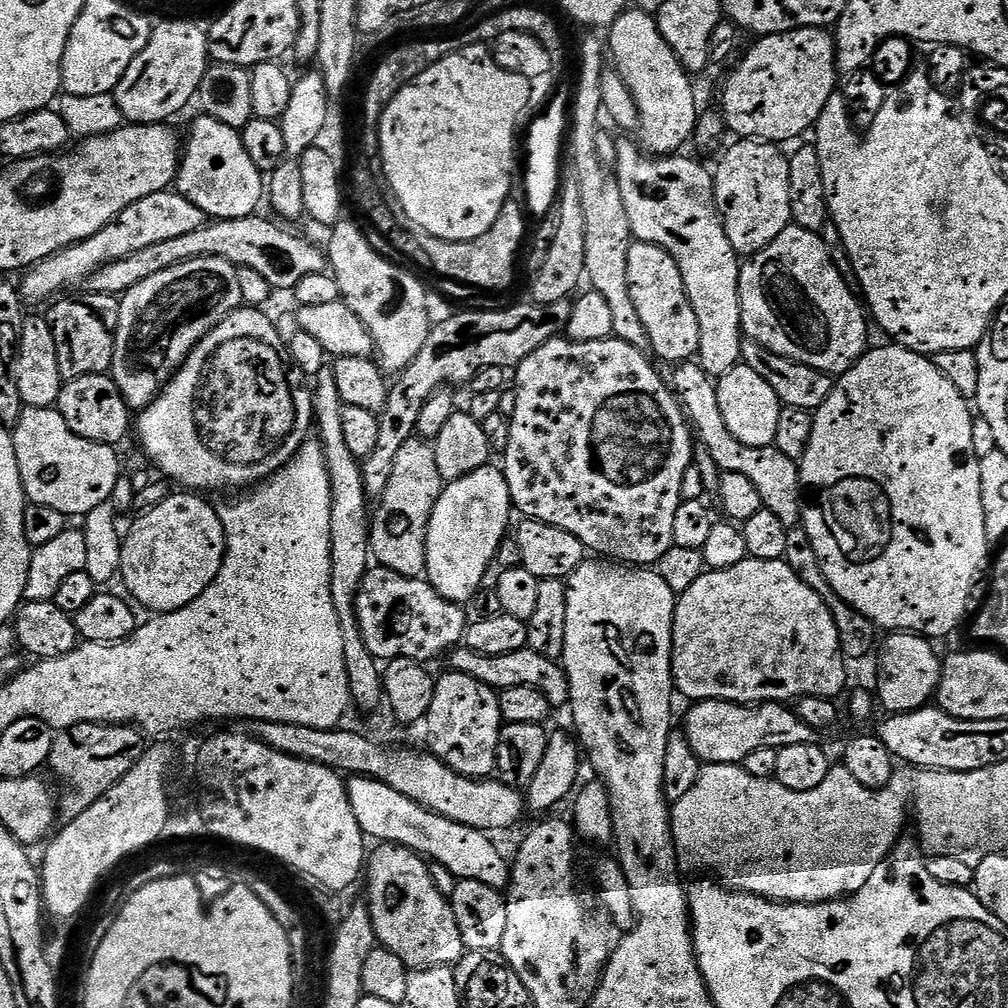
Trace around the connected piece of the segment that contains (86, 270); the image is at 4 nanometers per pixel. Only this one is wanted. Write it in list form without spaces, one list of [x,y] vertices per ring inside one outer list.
[[[165,190],[158,194],[150,194],[126,206],[126,210],[122,210],[107,226],[98,230],[98,234],[33,264],[23,273],[24,281],[19,281],[20,295],[29,305],[40,304],[48,299],[51,301],[67,293],[64,292],[67,288],[76,288],[79,284],[81,287],[102,266],[118,262],[130,254],[138,254],[138,250],[146,250],[146,246],[154,246],[157,242],[170,242],[170,238],[182,238],[182,234],[191,234],[205,222],[204,211],[180,195],[179,191]]]

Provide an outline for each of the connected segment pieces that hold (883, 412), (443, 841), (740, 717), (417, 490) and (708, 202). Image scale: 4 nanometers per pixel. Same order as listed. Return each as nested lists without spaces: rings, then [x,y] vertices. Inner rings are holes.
[[[895,342],[889,345],[889,348],[873,347],[865,351],[852,369],[835,381],[830,398],[826,398],[821,408],[815,409],[808,449],[799,461],[800,483],[807,491],[808,488],[812,491],[812,505],[803,509],[802,525],[809,534],[817,557],[823,563],[826,579],[845,604],[872,621],[877,629],[888,628],[886,630],[893,633],[919,633],[923,637],[935,638],[959,626],[960,619],[968,612],[972,591],[988,564],[990,541],[986,534],[986,514],[982,502],[981,457],[974,450],[974,412],[954,382],[942,374],[935,359],[912,352],[909,348],[901,348]]]
[[[351,777],[347,785],[351,808],[354,810],[365,837],[374,838],[379,843],[400,844],[425,859],[431,860],[432,858],[431,861],[435,865],[446,868],[459,881],[480,881],[483,885],[488,885],[501,892],[511,884],[511,863],[508,858],[504,858],[501,850],[491,841],[493,839],[487,833],[474,827],[462,826],[461,823],[456,823],[452,819],[446,819],[445,816],[423,808],[381,780],[375,780],[372,777]]]
[[[702,700],[691,705],[684,720],[682,735],[704,764],[739,764],[754,754],[754,750],[788,746],[802,743],[815,744],[817,729],[807,724],[787,703],[773,702],[753,706],[735,704],[729,700]]]
[[[423,438],[407,440],[394,458],[389,484],[370,520],[370,552],[379,567],[389,568],[398,576],[425,575],[428,524],[445,485],[438,474],[438,462],[434,462],[432,444]]]
[[[624,138],[615,141],[617,158],[614,165],[614,175],[620,184],[622,198],[626,202],[626,218],[630,218],[632,235],[639,243],[657,244],[665,248],[678,262],[682,270],[682,280],[686,286],[686,294],[690,304],[694,306],[694,314],[698,314],[700,327],[700,351],[698,363],[706,369],[709,376],[719,378],[730,369],[741,363],[740,351],[745,342],[742,328],[742,310],[740,309],[740,265],[741,257],[736,255],[734,246],[730,246],[730,238],[726,238],[724,223],[716,208],[714,186],[716,181],[713,173],[708,172],[696,160],[691,160],[685,154],[661,156],[649,155],[642,150],[635,139]]]

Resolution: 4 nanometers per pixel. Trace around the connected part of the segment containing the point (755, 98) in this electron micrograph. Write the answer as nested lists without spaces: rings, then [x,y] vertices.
[[[799,28],[777,36],[759,37],[755,43],[744,57],[739,57],[740,65],[724,84],[719,105],[722,115],[737,137],[765,142],[792,140],[815,125],[828,99],[837,91],[833,33],[823,28]]]

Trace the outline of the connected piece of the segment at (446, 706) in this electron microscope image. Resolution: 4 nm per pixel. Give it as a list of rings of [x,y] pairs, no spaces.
[[[445,671],[446,674],[437,679],[434,690],[434,702],[430,702],[430,710],[426,717],[428,724],[428,744],[431,755],[437,756],[443,764],[448,764],[458,774],[488,778],[496,772],[496,755],[498,754],[498,738],[504,724],[500,697],[497,689],[478,682],[478,678],[467,676],[461,672]]]

